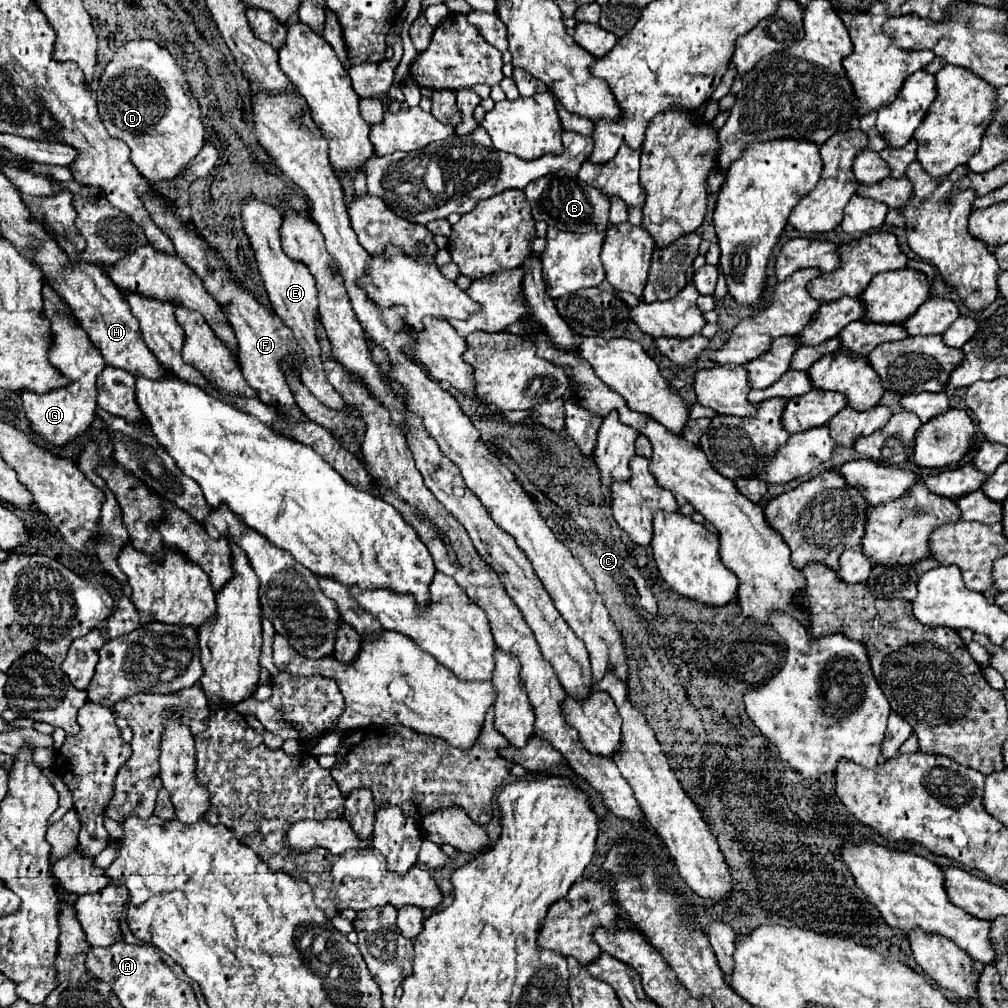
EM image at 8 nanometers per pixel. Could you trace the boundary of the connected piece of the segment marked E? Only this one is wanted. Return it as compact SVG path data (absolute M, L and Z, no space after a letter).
M248 198L242 206L242 220L244 220L244 230L250 236L250 242L252 242L256 260L258 260L258 270L260 270L264 288L268 292L268 298L272 302L272 308L284 320L284 324L292 330L298 346L304 350L304 364L298 366L300 380L324 406L332 410L346 408L346 402L342 400L342 396L332 388L332 384L328 384L324 364L322 364L322 352L320 352L320 342L318 342L320 316L318 316L316 280L302 262L290 260L284 254L282 240L280 240L282 216L270 204Z

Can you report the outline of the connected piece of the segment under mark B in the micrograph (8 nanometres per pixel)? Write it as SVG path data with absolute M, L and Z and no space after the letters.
M560 170L548 176L538 178L536 182L530 182L524 190L530 206L532 206L532 216L534 220L544 220L548 226L554 226L558 230L570 230L570 232L588 232L590 228L608 226L608 210L610 210L610 200L608 196L590 186L582 184L576 174Z

